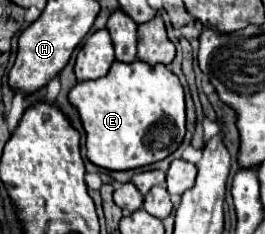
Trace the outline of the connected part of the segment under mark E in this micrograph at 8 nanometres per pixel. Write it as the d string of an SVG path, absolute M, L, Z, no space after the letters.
M136 59L134 63L118 63L114 61L108 75L96 79L96 81L82 81L74 85L74 89L68 93L70 101L76 105L82 125L88 135L88 159L104 169L124 171L124 169L136 169L146 167L150 163L162 161L170 153L174 153L186 133L186 113L184 113L184 89L178 81L178 77L166 67L150 67Z

